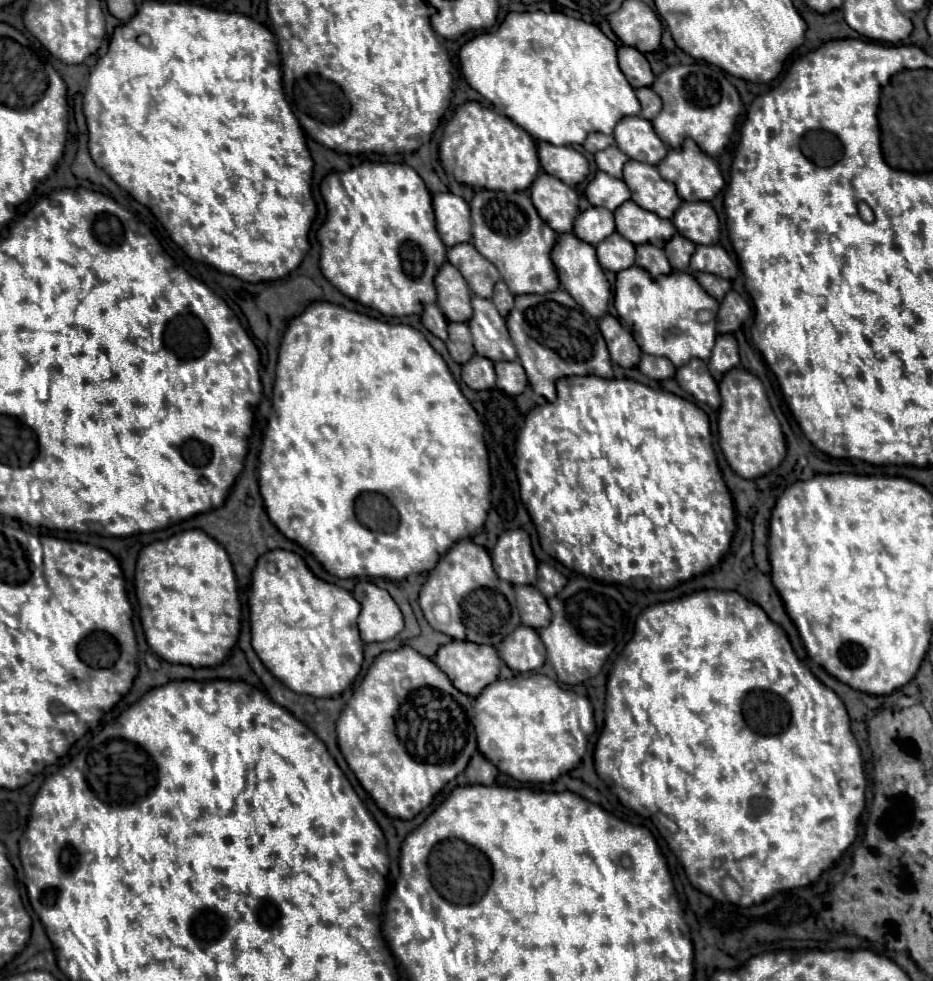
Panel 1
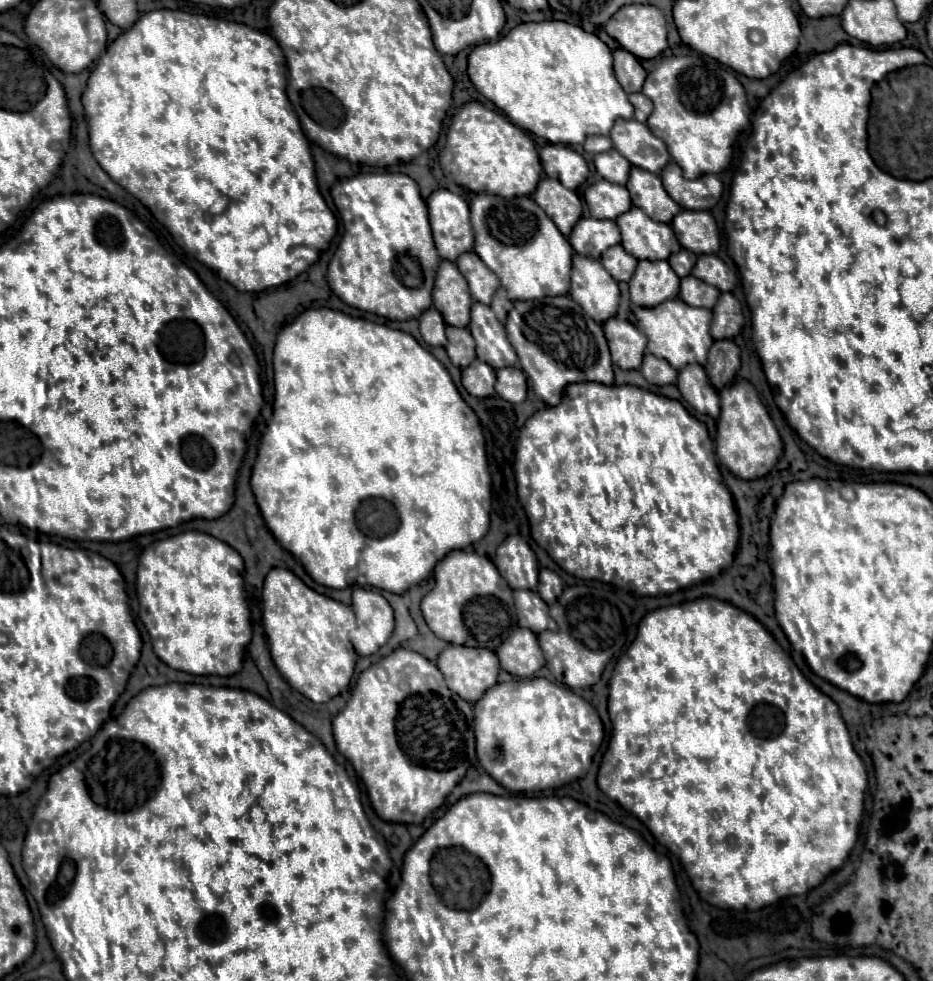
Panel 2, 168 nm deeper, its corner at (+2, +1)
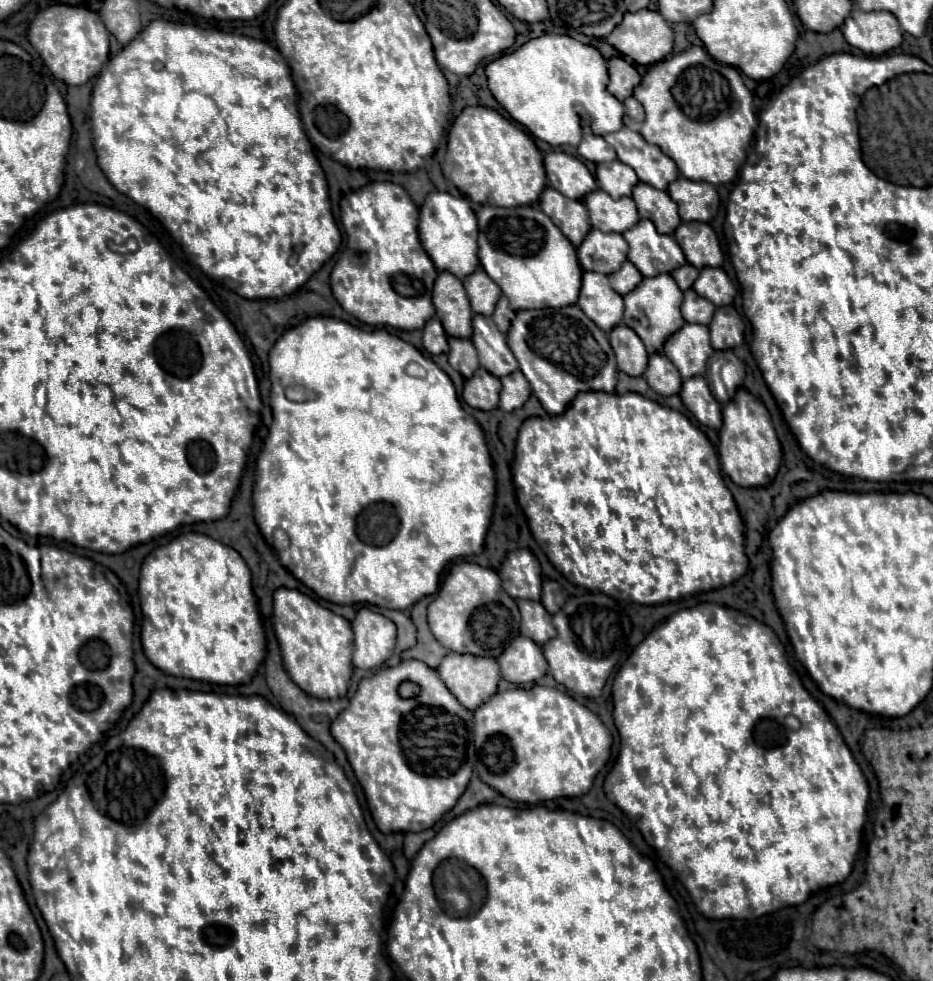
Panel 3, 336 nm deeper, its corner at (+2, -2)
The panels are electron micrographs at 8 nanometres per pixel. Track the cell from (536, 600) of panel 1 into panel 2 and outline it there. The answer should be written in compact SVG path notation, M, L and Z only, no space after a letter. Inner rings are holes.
M516 590L514 592L516 612L518 612L518 624L522 628L530 628L534 634L540 634L548 628L550 616L548 616L548 604L538 596L538 592L530 590Z

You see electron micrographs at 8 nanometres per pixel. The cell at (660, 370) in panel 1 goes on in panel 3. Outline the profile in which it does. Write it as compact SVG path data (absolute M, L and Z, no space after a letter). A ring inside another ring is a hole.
M662 353L650 355L650 363L644 371L644 379L658 395L666 395L666 397L678 393L682 387L682 377L678 375L678 369Z

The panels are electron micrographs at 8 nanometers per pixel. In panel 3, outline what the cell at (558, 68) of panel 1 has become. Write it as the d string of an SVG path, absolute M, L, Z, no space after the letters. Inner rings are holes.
M568 35L530 39L516 51L492 59L484 67L484 73L490 93L510 117L550 145L578 145L584 123L594 135L614 133L624 125L622 103L606 91L606 59L596 47L584 45Z

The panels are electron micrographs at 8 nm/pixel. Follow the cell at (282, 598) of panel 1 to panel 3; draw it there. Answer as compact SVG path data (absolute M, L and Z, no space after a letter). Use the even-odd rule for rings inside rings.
M280 587L274 591L274 633L280 645L284 667L290 679L308 695L318 699L338 699L348 691L352 677L352 641L350 621L318 605L296 589Z

